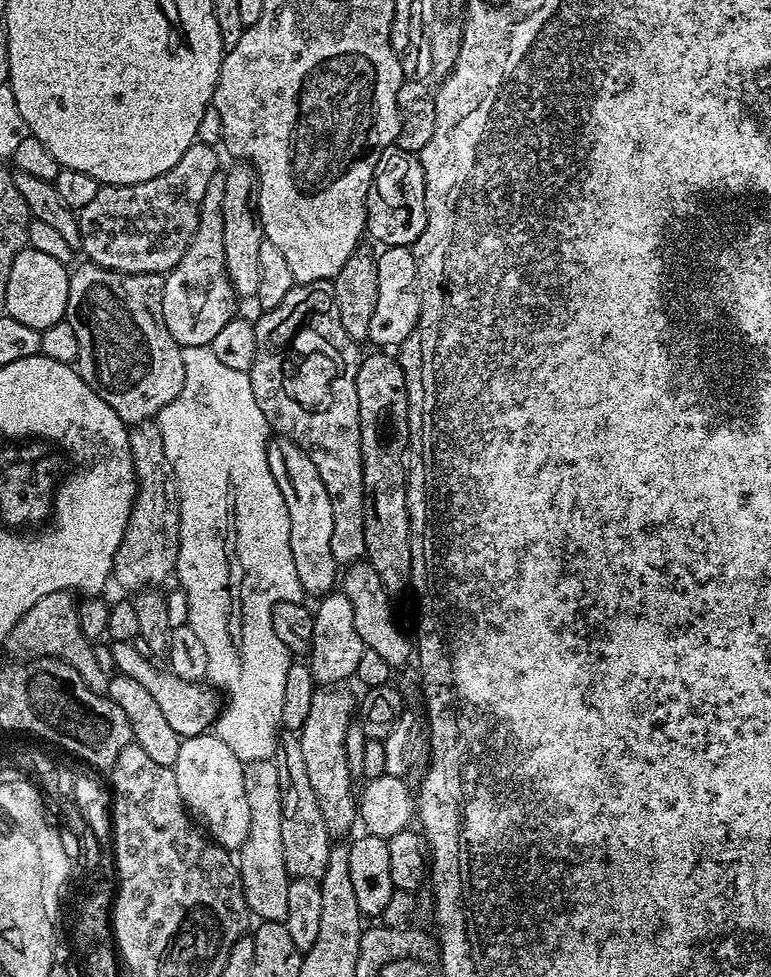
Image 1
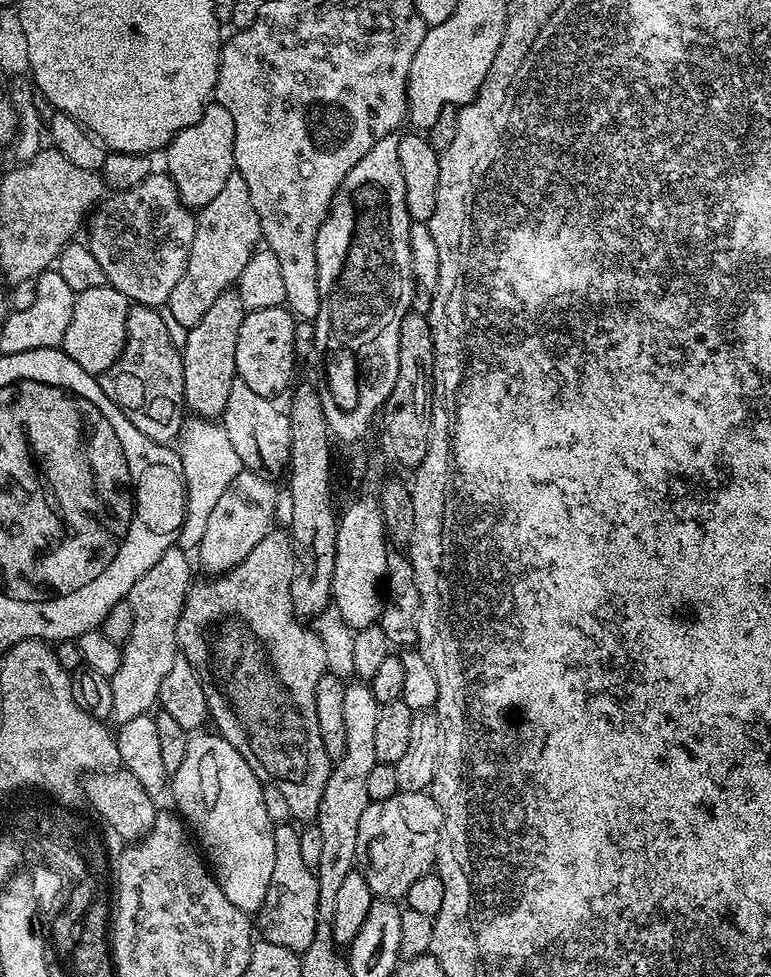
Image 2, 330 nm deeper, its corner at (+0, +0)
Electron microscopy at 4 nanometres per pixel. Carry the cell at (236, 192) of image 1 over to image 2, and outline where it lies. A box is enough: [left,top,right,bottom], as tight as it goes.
[184,290,246,418]

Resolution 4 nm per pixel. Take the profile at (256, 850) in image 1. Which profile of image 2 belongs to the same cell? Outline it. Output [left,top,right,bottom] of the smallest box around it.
[254,822,318,954]

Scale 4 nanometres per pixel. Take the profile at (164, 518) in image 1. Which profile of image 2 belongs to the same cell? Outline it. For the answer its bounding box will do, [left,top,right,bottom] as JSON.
[110,546,193,725]

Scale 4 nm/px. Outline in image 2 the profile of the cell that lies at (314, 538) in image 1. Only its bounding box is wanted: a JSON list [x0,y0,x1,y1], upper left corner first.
[222,378,292,478]

